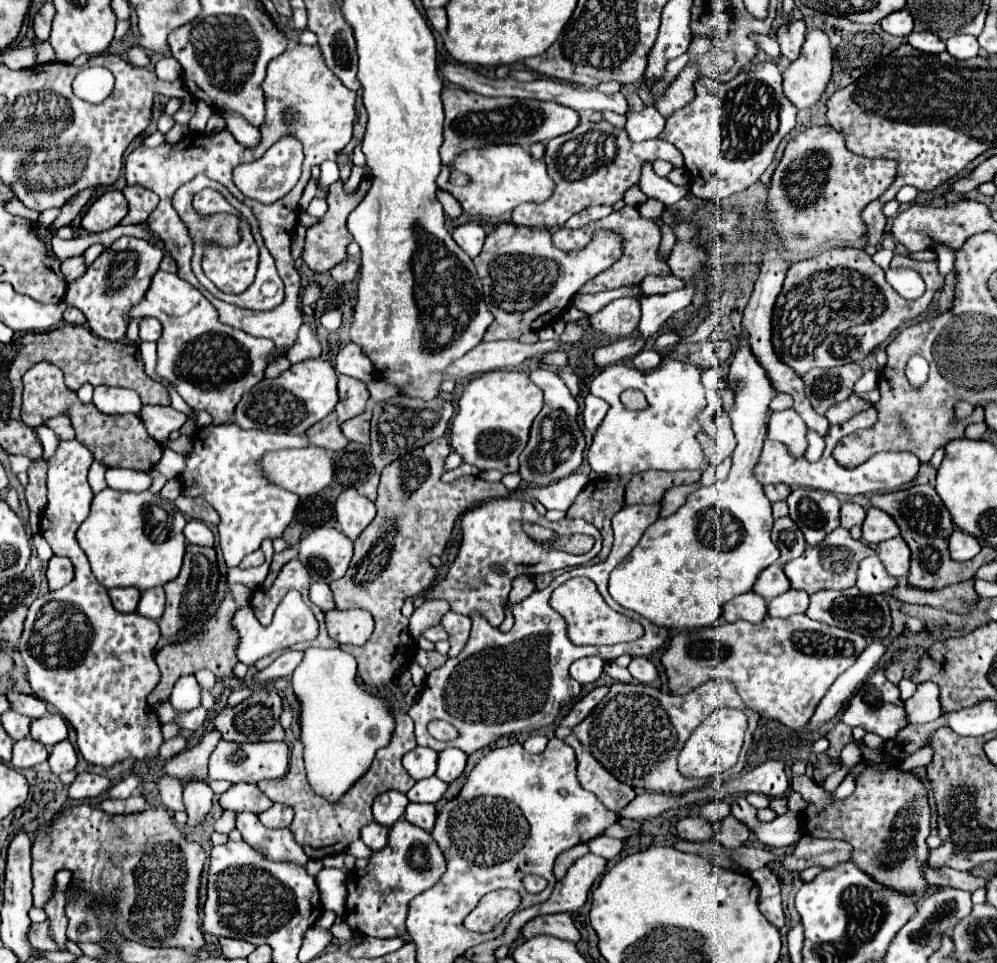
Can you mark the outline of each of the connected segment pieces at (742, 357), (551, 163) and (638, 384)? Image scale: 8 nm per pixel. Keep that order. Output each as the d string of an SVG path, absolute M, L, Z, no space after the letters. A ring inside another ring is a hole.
M746 340L740 342L738 352L734 354L728 382L736 394L736 404L728 416L732 418L732 428L738 442L732 454L732 470L728 480L716 482L708 488L698 488L686 498L686 502L676 510L676 514L672 514L670 518L658 518L644 532L636 548L610 574L608 590L620 606L624 606L626 610L634 610L640 616L648 618L650 622L667 629L682 631L716 624L722 614L722 606L728 600L732 600L736 594L744 594L752 590L758 574L780 558L778 548L770 540L770 530L772 530L770 502L764 496L762 486L752 478L752 468L756 466L756 460L762 450L762 442L766 438L764 416L776 392L770 386L764 368L752 356Z
M606 120L596 124L580 122L572 132L546 142L544 162L550 178L554 180L554 194L544 204L520 204L512 212L510 222L530 228L556 228L588 206L614 206L624 198L628 188L638 184L644 162L654 162L656 158L668 160L676 168L684 166L682 154L664 140L632 142L622 128L616 128Z
M664 356L664 362L652 370L652 372L640 372L626 364L612 364L606 366L590 384L590 392L594 396L600 396L610 404L610 410L604 418L604 422L594 432L592 446L588 448L586 460L590 468L598 474L608 476L632 476L646 470L664 470L664 472L676 472L676 470L706 470L710 466L708 456L704 454L704 448L696 440L698 432L698 412L704 406L704 384L700 382L700 370L688 362L678 362L668 356ZM626 388L640 388L648 400L648 408L644 410L628 410L620 402L620 394Z

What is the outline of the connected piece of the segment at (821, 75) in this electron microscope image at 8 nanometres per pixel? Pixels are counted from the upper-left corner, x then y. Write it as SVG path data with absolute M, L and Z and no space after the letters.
M808 28L806 30L806 40L800 50L798 60L794 60L786 70L784 70L784 94L790 98L790 102L800 110L800 108L810 108L818 102L822 96L832 72L832 48L830 48L830 38L818 30L818 28Z

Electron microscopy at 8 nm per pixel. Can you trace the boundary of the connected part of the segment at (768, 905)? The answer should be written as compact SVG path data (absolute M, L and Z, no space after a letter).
M772 896L772 898L760 900L760 912L762 912L776 928L782 928L782 926L784 926L784 910L782 910L782 898L780 898L780 896Z

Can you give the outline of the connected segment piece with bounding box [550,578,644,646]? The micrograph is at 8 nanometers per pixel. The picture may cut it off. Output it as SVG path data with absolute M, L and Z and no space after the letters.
M572 578L568 582L564 582L562 586L558 586L552 592L550 598L550 606L566 620L566 630L568 630L568 638L576 644L576 646L602 646L602 644L620 644L620 642L630 642L636 638L642 638L644 630L642 626L612 610L604 598L600 596L600 592L596 590L596 586L588 580L588 578Z

